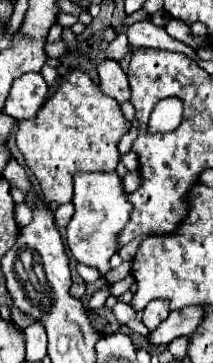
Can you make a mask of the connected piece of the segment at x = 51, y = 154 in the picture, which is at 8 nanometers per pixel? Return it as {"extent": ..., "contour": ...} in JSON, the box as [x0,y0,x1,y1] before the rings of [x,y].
{"extent":[17,70,131,204],"contour":[[[81,70],[69,72],[59,90],[45,102],[31,120],[21,120],[17,130],[17,148],[29,170],[35,174],[41,194],[49,204],[67,204],[73,200],[73,174],[79,170],[115,172],[121,162],[119,140],[131,130],[117,100],[105,96],[99,86]]]}

